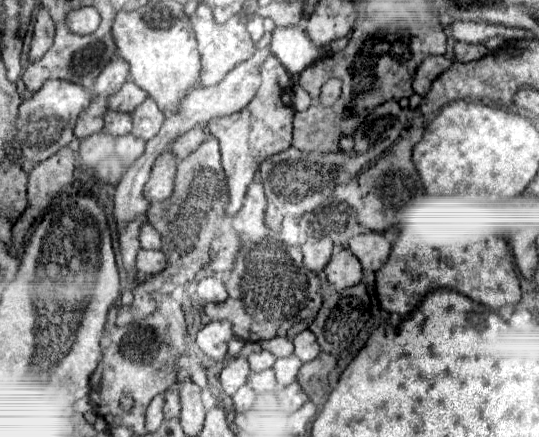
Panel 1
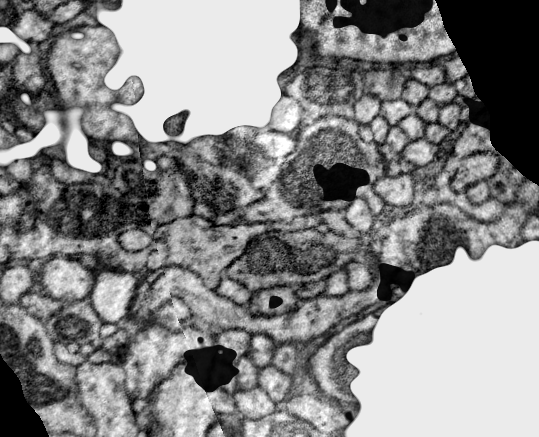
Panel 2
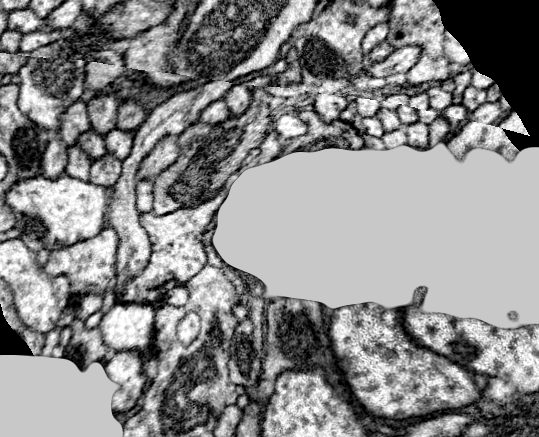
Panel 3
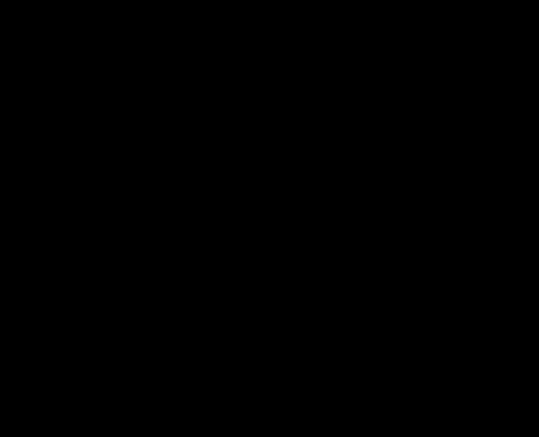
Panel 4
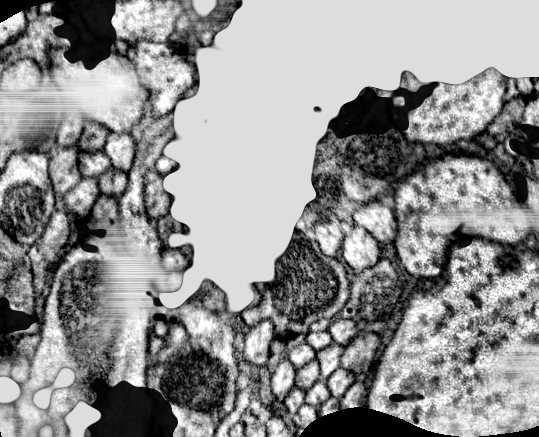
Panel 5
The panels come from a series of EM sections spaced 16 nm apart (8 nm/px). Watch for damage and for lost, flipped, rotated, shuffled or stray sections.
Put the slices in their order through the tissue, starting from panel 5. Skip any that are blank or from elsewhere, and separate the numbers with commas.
5, 2, 3, 1

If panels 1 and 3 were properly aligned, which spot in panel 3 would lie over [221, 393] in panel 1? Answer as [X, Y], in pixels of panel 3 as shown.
[400, 90]

